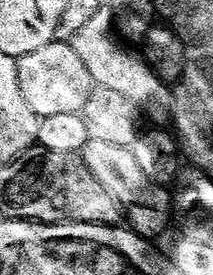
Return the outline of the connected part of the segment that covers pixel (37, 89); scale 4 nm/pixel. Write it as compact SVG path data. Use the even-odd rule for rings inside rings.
M53 41L27 51L19 60L22 91L26 93L30 105L41 113L83 108L94 86L93 68L84 58L81 48L60 42Z

